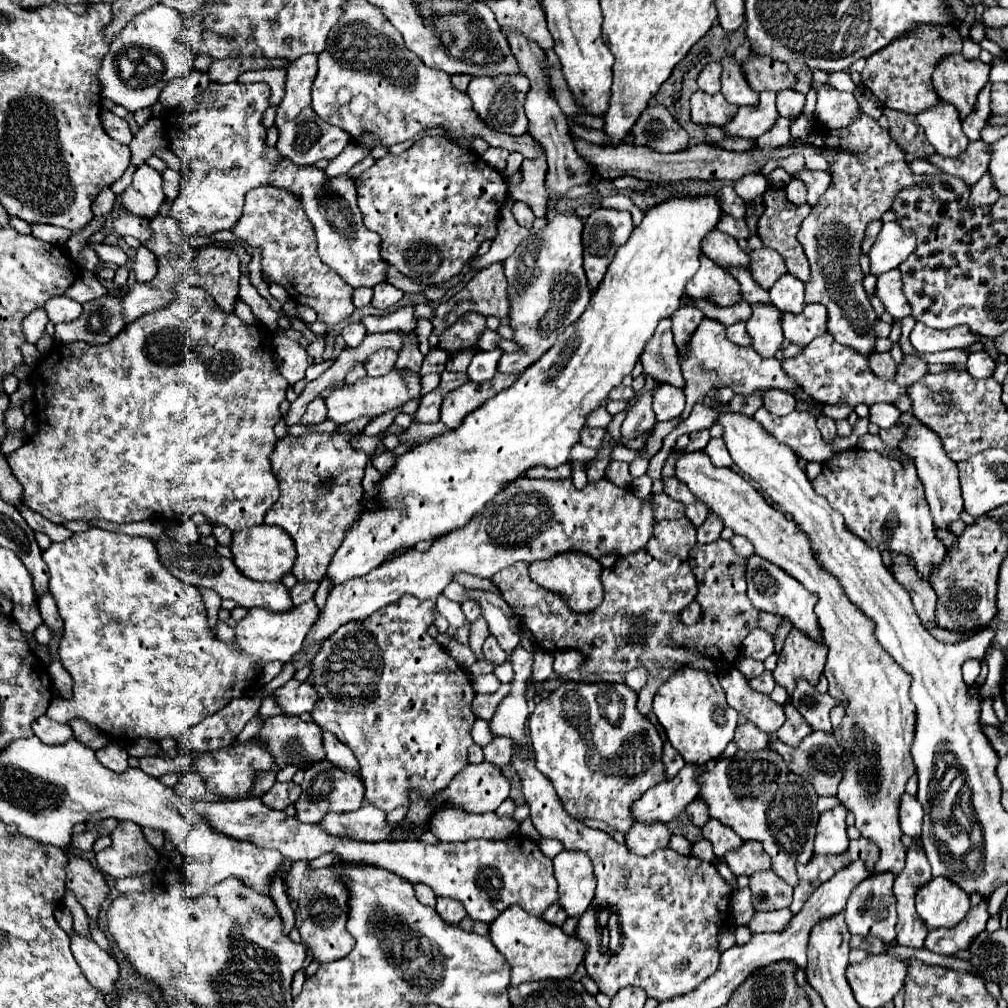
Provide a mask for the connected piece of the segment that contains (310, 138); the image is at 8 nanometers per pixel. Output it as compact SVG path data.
M312 54L300 56L294 62L290 62L290 66L286 68L284 98L276 110L276 120L274 120L274 124L278 128L276 150L278 150L280 158L288 158L296 166L314 166L322 158L334 160L344 150L344 146L352 140L352 136L346 130L340 130L332 124L326 124L312 110L310 90L312 90L312 82L316 78L316 72L318 72L318 58Z

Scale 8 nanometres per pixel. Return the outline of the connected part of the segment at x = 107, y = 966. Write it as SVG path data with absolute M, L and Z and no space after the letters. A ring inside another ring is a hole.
M72 934L72 954L96 990L104 995L114 990L114 982L118 980L118 964L112 956L100 950L94 940Z

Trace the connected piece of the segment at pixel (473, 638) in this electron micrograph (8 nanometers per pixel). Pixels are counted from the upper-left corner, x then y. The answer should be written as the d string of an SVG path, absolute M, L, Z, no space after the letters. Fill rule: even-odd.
M478 618L472 626L470 626L470 648L476 654L478 660L482 660L482 644L484 640L490 636L488 632L488 624L484 622L484 618Z

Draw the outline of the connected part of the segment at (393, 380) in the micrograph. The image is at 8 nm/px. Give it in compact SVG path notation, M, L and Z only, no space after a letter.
M392 370L380 378L364 376L364 378L360 378L360 382L354 382L352 386L348 386L348 384L336 386L330 392L330 396L324 398L324 404L328 406L328 420L334 420L336 424L346 424L350 420L356 420L358 416L372 416L372 418L380 416L388 410L402 406L410 398L418 398L418 396L420 396L420 376L418 374L402 376L400 372Z

